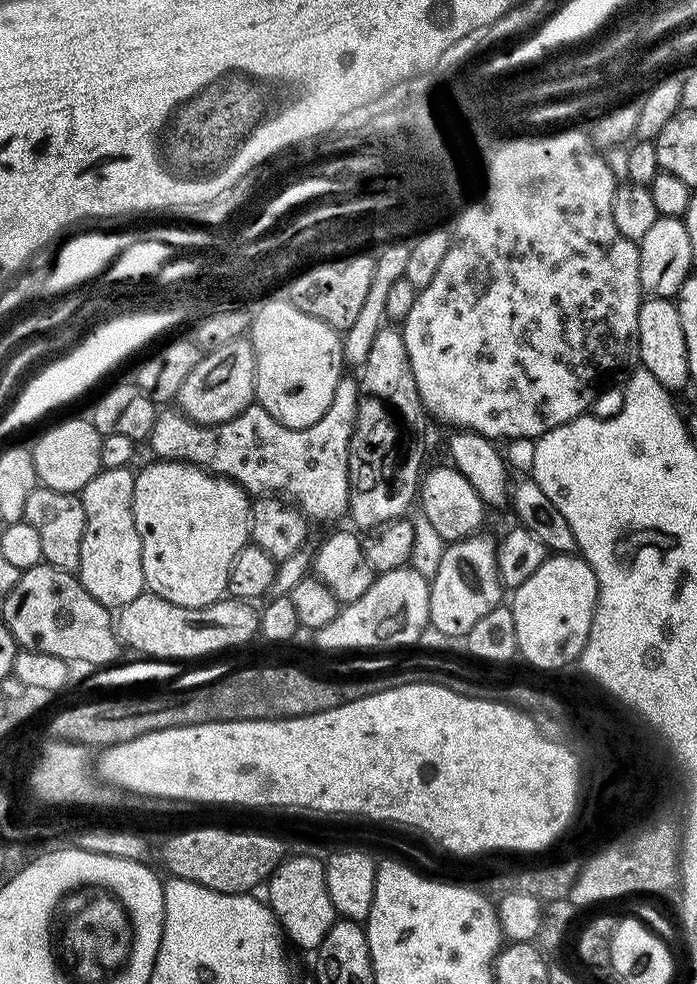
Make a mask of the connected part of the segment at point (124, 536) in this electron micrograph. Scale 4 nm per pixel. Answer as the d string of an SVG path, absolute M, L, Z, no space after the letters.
M131 467L106 468L97 472L82 489L87 524L83 532L82 548L79 550L79 566L76 574L86 592L90 593L97 602L107 606L131 604L134 598L144 595L146 591L142 570L141 538L132 512L134 486L135 475Z

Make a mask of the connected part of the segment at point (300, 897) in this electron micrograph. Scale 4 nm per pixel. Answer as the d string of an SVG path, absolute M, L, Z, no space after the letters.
M299 854L287 857L268 878L267 888L267 903L287 939L306 950L319 949L336 922L336 911L326 886L325 863L312 854L308 858Z

